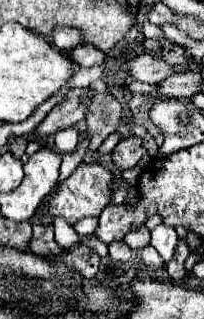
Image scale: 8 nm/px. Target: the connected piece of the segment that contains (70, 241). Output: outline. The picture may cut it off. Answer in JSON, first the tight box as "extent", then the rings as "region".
{"extent":[53,217,80,248],"region":[[[56,217],[53,222],[54,239],[56,243],[64,248],[70,248],[80,241],[79,235],[72,226],[68,225],[63,217]]]}

